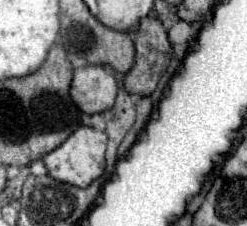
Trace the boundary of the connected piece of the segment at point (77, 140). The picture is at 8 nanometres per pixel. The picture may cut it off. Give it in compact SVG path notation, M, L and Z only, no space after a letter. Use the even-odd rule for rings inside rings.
M77 127L57 149L47 153L43 157L43 163L47 165L47 171L57 181L75 185L75 187L87 187L91 181L99 179L103 175L105 165L105 143L107 135L103 131L95 131L93 127Z

